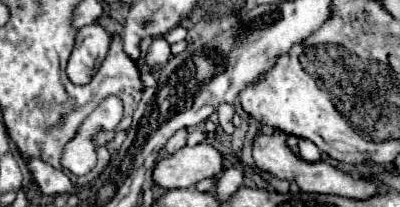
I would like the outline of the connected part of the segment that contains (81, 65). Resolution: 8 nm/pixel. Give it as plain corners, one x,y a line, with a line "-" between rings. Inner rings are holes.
99,24
83,26
75,36
75,48
67,62
67,78
73,84
89,84
101,58
109,50
109,34

